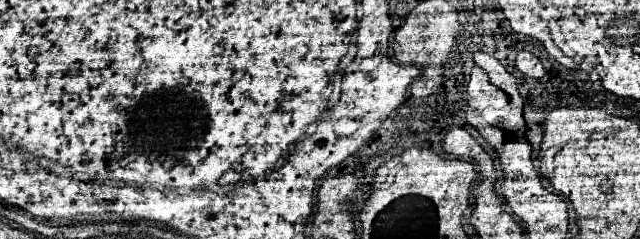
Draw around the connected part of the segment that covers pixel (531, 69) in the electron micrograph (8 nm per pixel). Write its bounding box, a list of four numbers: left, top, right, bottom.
[515,50,545,78]

